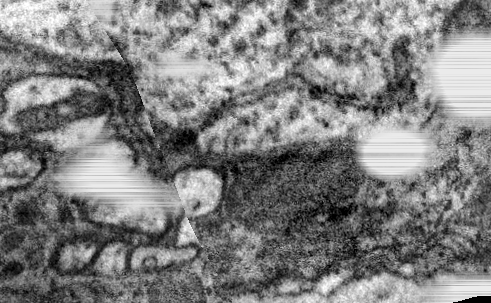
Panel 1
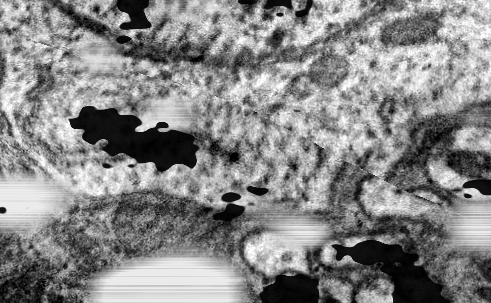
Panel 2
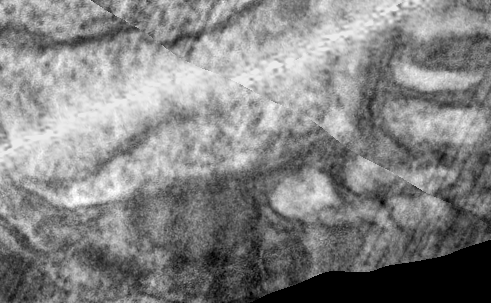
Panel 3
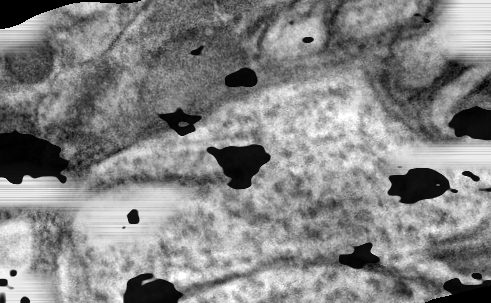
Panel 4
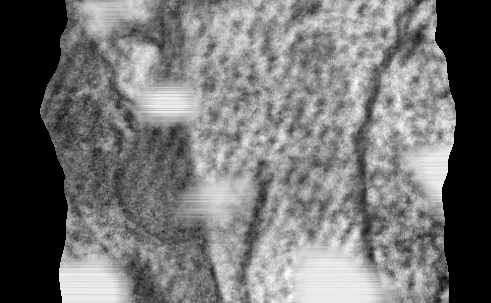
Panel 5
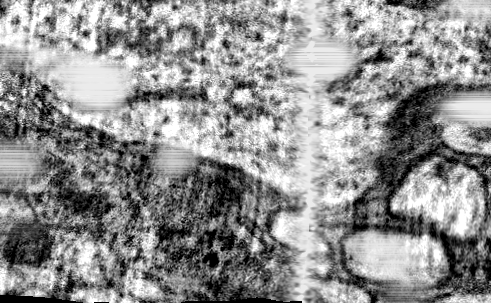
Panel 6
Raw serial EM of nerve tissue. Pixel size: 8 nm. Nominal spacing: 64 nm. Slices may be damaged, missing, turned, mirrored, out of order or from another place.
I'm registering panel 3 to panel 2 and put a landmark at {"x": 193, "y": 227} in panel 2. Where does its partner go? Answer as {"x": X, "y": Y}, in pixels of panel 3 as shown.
{"x": 209, "y": 197}

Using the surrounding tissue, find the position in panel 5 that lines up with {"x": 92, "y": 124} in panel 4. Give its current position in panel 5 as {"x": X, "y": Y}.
{"x": 182, "y": 294}

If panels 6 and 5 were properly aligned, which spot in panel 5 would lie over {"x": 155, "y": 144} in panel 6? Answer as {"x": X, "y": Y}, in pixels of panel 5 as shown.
{"x": 200, "y": 219}

